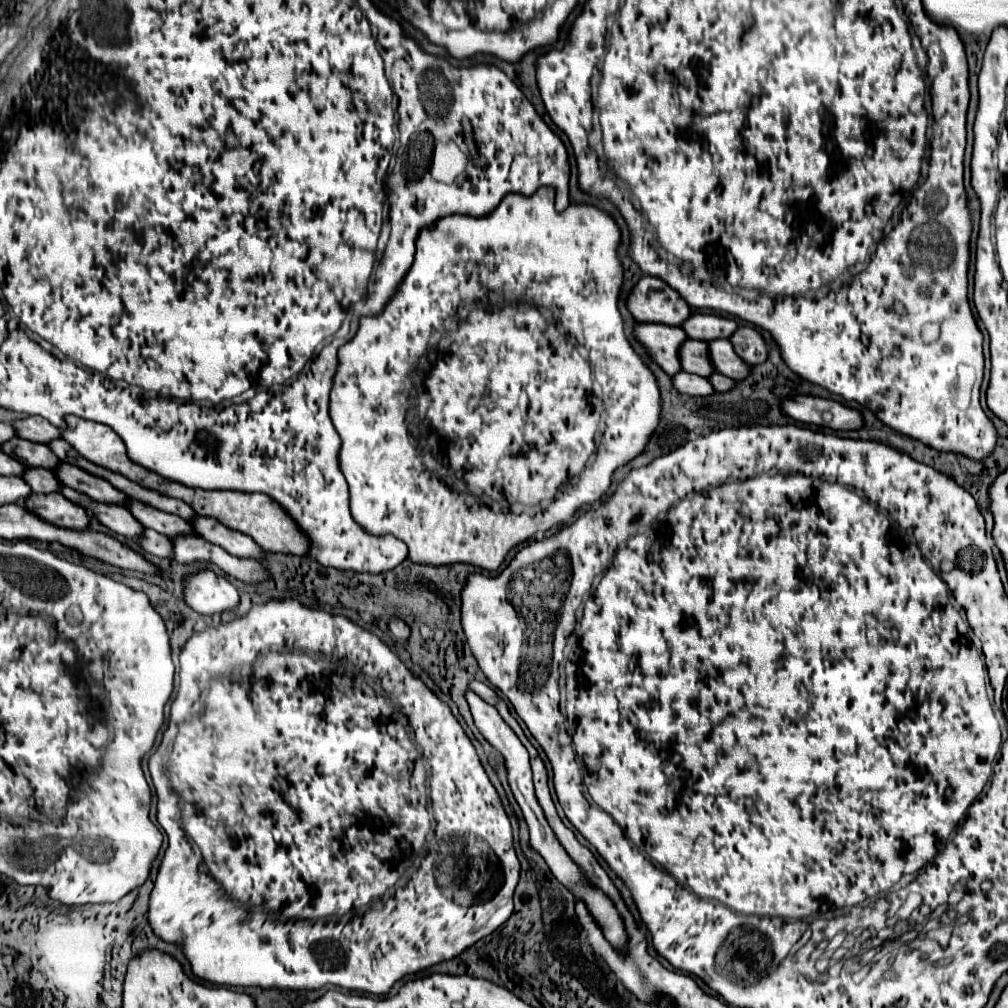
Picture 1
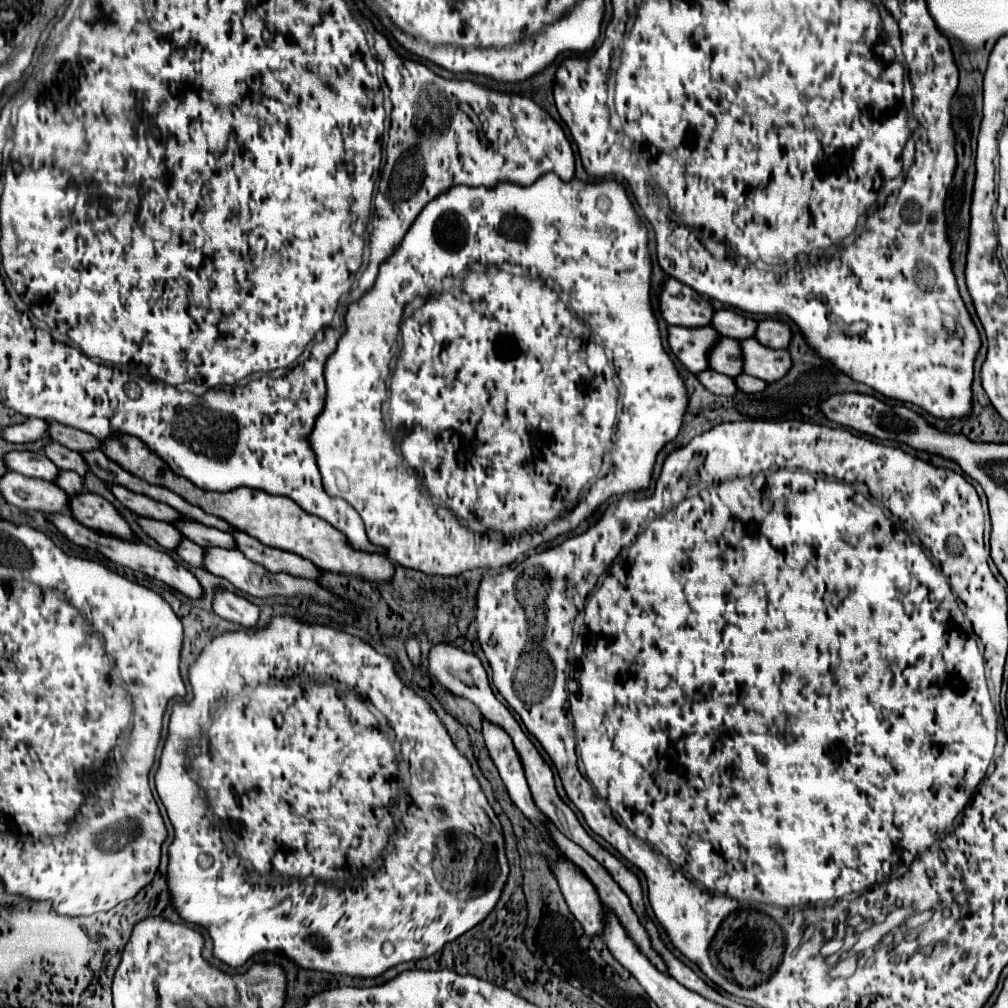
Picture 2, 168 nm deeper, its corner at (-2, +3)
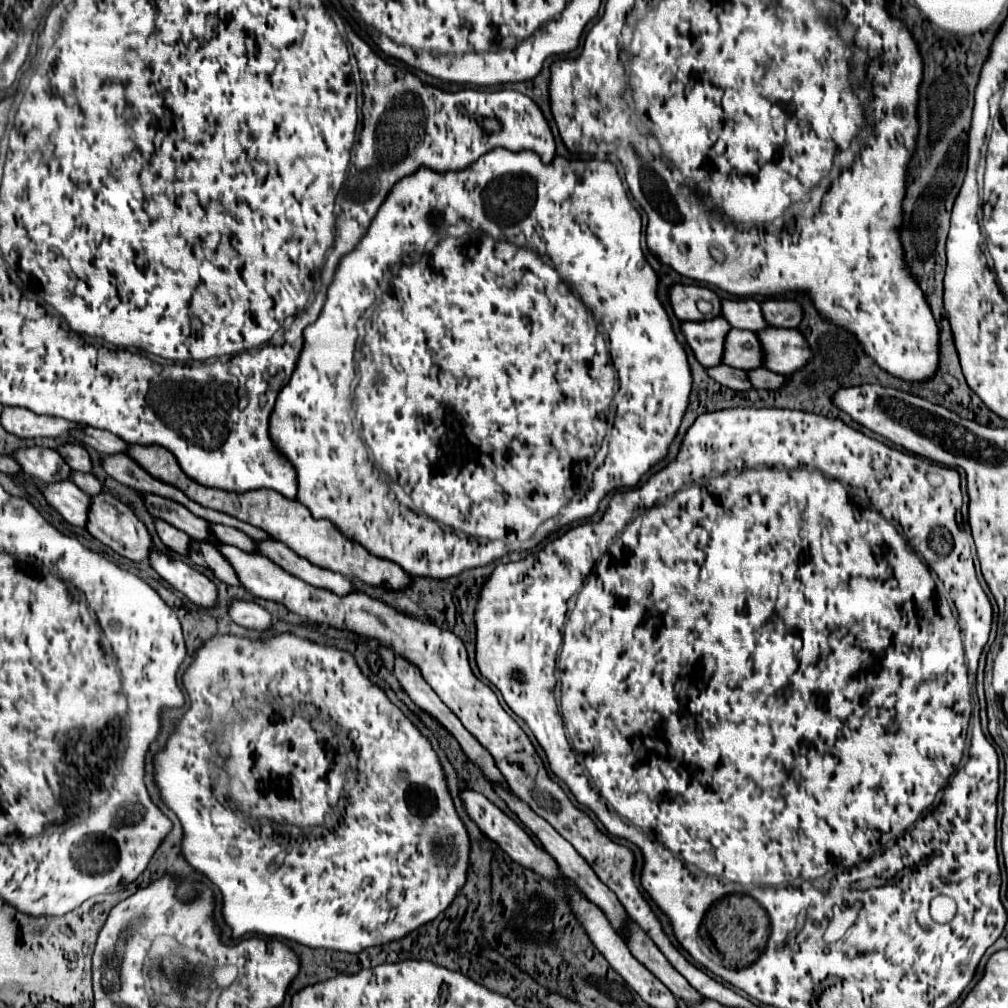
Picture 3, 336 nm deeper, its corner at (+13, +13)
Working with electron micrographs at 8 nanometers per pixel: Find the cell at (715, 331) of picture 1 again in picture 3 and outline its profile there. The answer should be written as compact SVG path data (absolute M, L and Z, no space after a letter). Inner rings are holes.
M749 298L749 300L723 300L721 302L721 316L733 328L739 328L739 330L757 332L757 330L765 328L761 306L753 298Z

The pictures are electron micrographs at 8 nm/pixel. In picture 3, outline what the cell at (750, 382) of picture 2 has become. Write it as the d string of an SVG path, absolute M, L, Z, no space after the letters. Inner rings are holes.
M763 368L749 370L747 378L753 388L767 388L767 390L775 390L777 386L781 386L781 382L785 382L785 376L773 374L771 370L763 370Z

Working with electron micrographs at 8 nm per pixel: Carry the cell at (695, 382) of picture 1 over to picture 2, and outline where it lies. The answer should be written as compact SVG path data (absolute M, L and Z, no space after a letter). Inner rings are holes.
M712 370L700 372L700 374L698 374L698 380L700 380L700 382L702 382L710 392L714 392L714 394L732 396L732 394L738 392L734 378L724 376L724 374L718 374L718 372L712 372Z

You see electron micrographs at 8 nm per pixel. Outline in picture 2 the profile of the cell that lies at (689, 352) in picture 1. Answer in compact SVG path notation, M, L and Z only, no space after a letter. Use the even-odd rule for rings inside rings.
M720 338L718 344L712 348L708 360L710 360L710 368L720 372L720 374L736 378L736 376L740 376L744 372L740 340Z

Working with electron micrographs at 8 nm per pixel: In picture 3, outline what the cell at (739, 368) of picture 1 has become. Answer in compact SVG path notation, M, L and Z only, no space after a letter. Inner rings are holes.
M763 328L757 332L763 350L763 368L777 374L791 374L811 358L809 346L799 330Z

